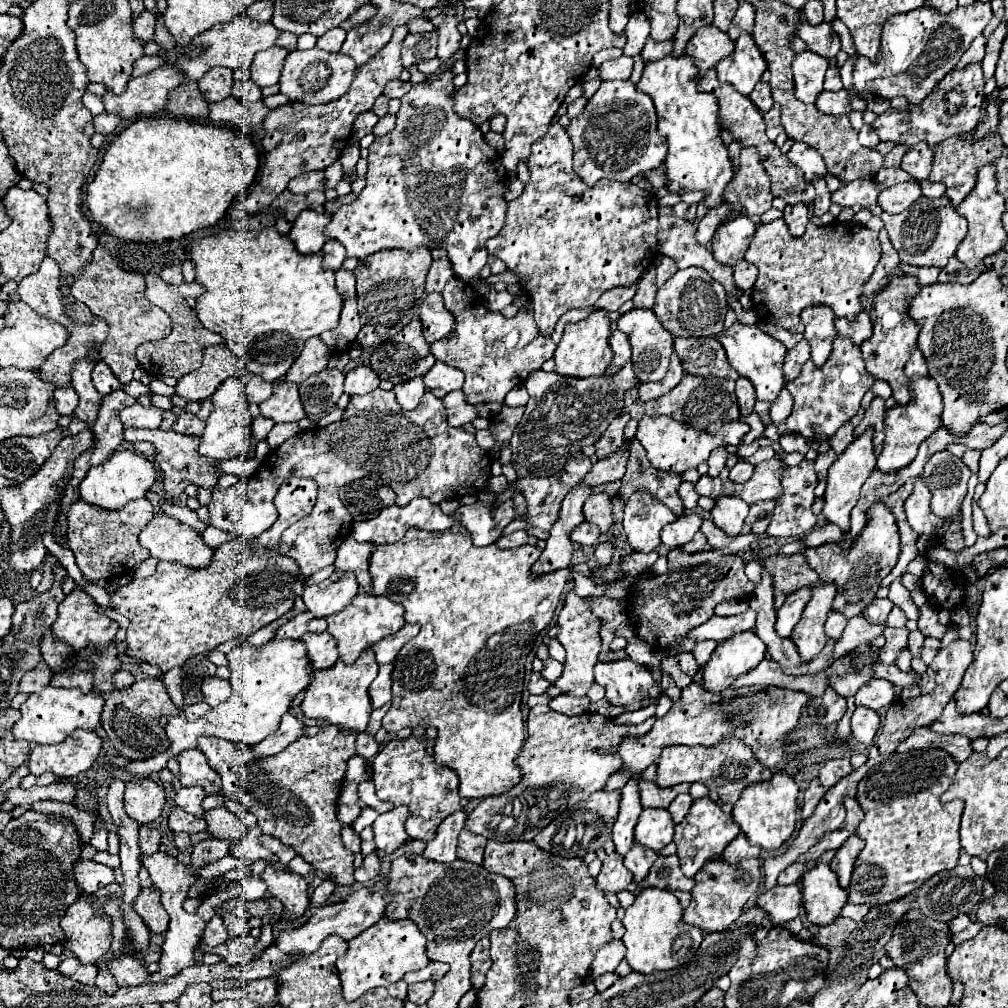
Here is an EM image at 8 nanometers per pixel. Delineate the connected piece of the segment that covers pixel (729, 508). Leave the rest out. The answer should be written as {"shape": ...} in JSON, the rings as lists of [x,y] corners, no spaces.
{"shape":[[[718,496],[716,506],[712,508],[710,514],[712,514],[712,522],[720,530],[724,530],[728,536],[738,536],[744,526],[744,518],[748,516],[748,504],[740,498]]]}

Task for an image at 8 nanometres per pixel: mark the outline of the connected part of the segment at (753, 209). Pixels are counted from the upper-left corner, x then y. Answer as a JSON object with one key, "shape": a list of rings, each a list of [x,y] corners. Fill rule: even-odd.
{"shape":[[[742,148],[740,154],[740,170],[726,186],[726,196],[736,192],[738,202],[748,214],[764,214],[772,208],[772,192],[770,192],[770,178],[764,172],[760,158],[754,148]]]}

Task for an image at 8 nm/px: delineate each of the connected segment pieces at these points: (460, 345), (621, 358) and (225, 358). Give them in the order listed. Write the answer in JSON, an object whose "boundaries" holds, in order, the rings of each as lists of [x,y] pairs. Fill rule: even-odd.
{"boundaries":[[[[448,258],[432,262],[426,276],[426,290],[440,292],[444,296],[446,308],[454,314],[456,320],[454,330],[444,340],[430,344],[430,352],[436,360],[460,368],[466,374],[466,386],[462,390],[468,402],[504,402],[512,388],[524,384],[530,372],[540,370],[540,366],[552,358],[556,344],[550,336],[540,334],[530,302],[526,310],[520,308],[514,318],[504,318],[500,312],[490,312],[482,304],[476,290],[454,276]]],[[[612,328],[612,334],[608,338],[610,342],[610,348],[614,352],[614,360],[612,364],[614,366],[624,366],[624,362],[630,360],[630,340],[624,332],[620,332],[618,328]]],[[[224,344],[208,346],[204,350],[202,366],[180,378],[174,390],[188,402],[202,402],[210,398],[228,376],[238,376],[246,384],[252,374]]]]}

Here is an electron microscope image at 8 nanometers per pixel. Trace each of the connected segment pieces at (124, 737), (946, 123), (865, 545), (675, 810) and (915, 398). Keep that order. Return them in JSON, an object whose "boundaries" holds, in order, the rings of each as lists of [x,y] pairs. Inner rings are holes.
{"boundaries":[[[[144,678],[134,682],[126,690],[114,690],[102,694],[106,704],[102,710],[102,728],[106,730],[108,740],[116,748],[116,752],[126,760],[146,760],[158,756],[170,748],[170,740],[166,738],[164,728],[160,726],[162,716],[178,716],[180,708],[176,708],[166,692],[166,686],[160,678]]],[[[980,62],[968,64],[962,70],[952,70],[952,74],[946,74],[940,80],[940,86],[936,86],[936,90],[932,90],[932,94],[920,106],[908,104],[906,114],[890,108],[874,120],[872,128],[878,132],[882,140],[904,144],[906,148],[912,148],[916,142],[922,142],[922,140],[926,140],[930,148],[936,148],[946,138],[960,136],[976,128],[980,118],[980,108],[986,98],[984,84],[986,84],[986,78],[982,74]]],[[[876,502],[868,510],[868,524],[860,532],[860,536],[852,542],[850,548],[840,548],[838,544],[822,544],[814,550],[806,550],[806,558],[812,564],[812,570],[820,574],[820,580],[832,582],[838,586],[838,594],[834,598],[834,610],[842,612],[846,618],[860,616],[864,608],[876,598],[876,590],[884,576],[898,562],[900,554],[900,532],[896,524],[896,516],[892,510],[884,506],[884,502]]],[[[680,794],[680,796],[674,798],[674,802],[668,806],[668,812],[672,814],[674,824],[680,824],[686,818],[686,814],[690,810],[690,804],[692,804],[690,794]]],[[[912,376],[910,378],[912,400],[906,406],[894,406],[894,408],[886,410],[886,420],[884,420],[886,440],[884,440],[884,450],[878,456],[878,470],[894,472],[894,470],[906,468],[916,458],[920,442],[924,442],[930,434],[934,434],[942,426],[942,422],[940,422],[942,394],[936,386],[936,382],[932,382],[932,380],[934,378],[930,378],[930,376]]]]}

